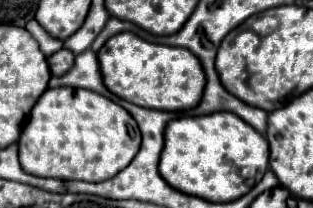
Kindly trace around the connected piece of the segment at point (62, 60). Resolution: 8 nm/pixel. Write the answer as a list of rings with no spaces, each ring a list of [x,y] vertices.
[[[60,49],[56,55],[48,57],[48,65],[52,75],[64,75],[74,65],[74,53],[68,49]]]

